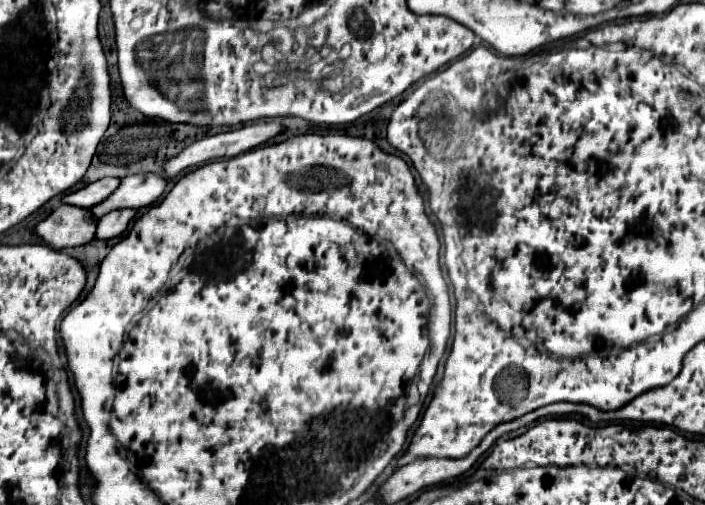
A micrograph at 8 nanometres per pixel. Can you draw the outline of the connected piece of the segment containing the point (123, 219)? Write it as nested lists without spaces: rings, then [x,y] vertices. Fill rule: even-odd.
[[[116,209],[116,211],[106,213],[104,217],[100,217],[96,237],[98,239],[112,239],[112,237],[122,235],[128,229],[134,215],[136,215],[136,209]]]

